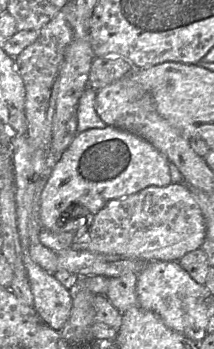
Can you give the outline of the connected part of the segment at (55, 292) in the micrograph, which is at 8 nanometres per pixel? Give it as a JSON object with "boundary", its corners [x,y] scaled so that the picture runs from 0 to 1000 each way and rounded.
{"boundary":[[[136,702],[112,756],[159,848],[159,885],[224,934],[280,948],[327,905],[336,834],[294,822],[243,785],[150,745]]]}

